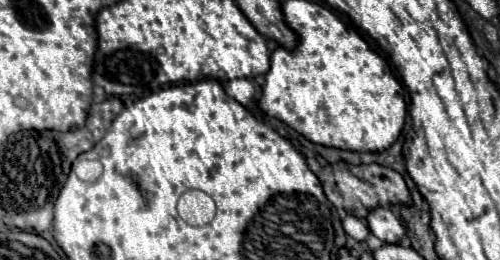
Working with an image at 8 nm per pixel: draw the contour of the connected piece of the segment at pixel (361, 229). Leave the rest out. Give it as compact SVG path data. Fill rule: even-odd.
M349 213L343 217L343 229L345 229L345 233L349 233L357 241L365 241L365 237L369 235L369 227L365 225L365 221L357 219Z

